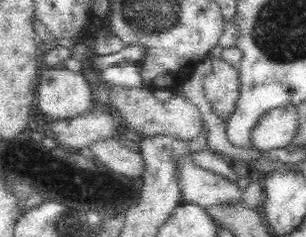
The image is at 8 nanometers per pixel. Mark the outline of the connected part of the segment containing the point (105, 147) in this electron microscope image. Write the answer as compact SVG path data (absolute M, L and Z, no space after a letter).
M102 138L92 142L87 148L92 152L92 157L106 164L109 170L128 177L137 177L144 171L141 152L132 152L116 139Z

